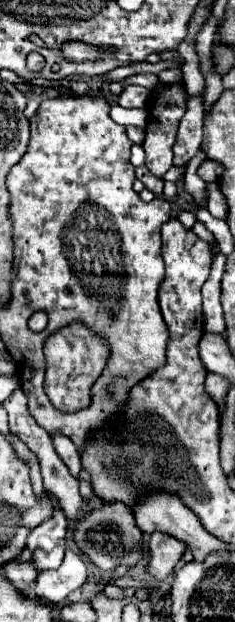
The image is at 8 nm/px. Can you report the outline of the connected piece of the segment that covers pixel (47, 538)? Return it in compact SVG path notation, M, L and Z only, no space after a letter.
M50 495L50 499L54 503L52 519L34 527L34 531L28 535L28 541L26 541L26 547L32 551L32 563L36 565L38 573L60 567L64 549L66 549L68 523L56 503L56 497Z

